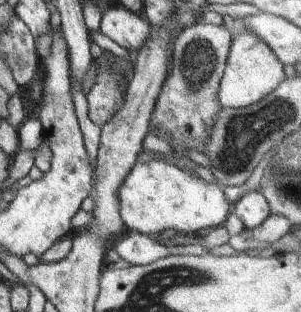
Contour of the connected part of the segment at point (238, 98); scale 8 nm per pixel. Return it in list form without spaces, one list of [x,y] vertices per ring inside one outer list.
[[[237,27],[233,31],[227,62],[219,83],[220,103],[224,108],[243,108],[266,97],[285,79],[283,63],[276,57],[270,46],[254,32]]]

